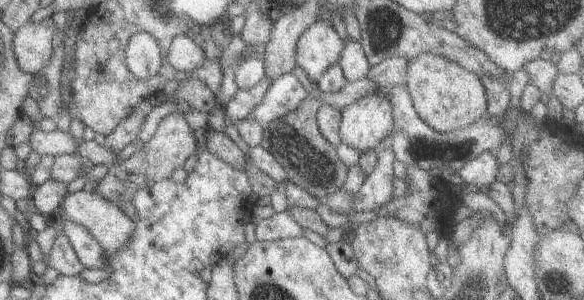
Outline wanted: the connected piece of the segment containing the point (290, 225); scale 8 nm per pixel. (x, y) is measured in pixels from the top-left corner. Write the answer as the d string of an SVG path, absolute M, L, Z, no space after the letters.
M287 209L272 214L269 218L260 219L254 228L256 241L273 241L301 236L303 228L292 220Z

